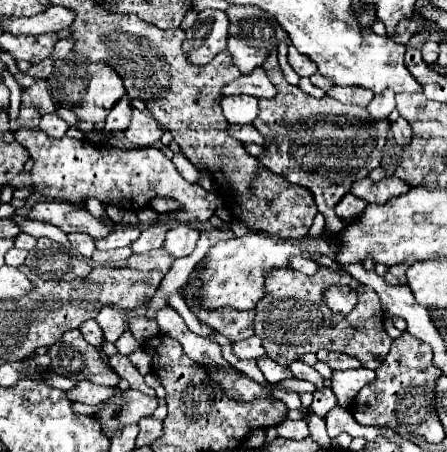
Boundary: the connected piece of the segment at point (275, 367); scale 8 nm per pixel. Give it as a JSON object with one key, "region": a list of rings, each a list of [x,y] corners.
{"region":[[[260,357],[260,359],[256,359],[256,363],[258,363],[260,371],[264,373],[266,381],[270,381],[270,383],[278,383],[278,381],[282,381],[282,379],[292,377],[292,375],[290,375],[290,369],[280,367],[280,365],[274,363],[274,359],[270,359],[270,357]]]}

